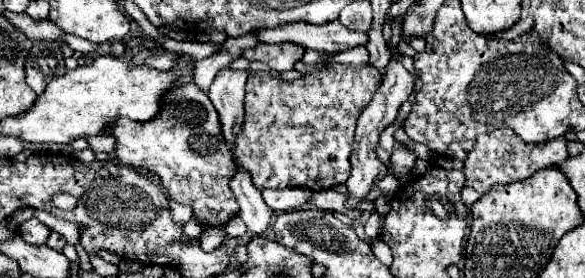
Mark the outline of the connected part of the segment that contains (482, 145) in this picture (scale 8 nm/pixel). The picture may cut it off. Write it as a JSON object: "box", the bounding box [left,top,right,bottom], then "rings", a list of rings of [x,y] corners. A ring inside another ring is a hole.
{"box":[464,129,568,195],"rings":[[[496,129],[492,133],[480,135],[476,139],[474,149],[468,153],[464,161],[464,175],[466,175],[466,185],[474,187],[480,195],[484,195],[494,183],[516,183],[524,181],[530,175],[534,175],[540,169],[548,169],[554,165],[560,165],[568,157],[566,151],[566,139],[560,137],[556,141],[546,141],[544,145],[528,145],[512,133],[512,129]]]}

